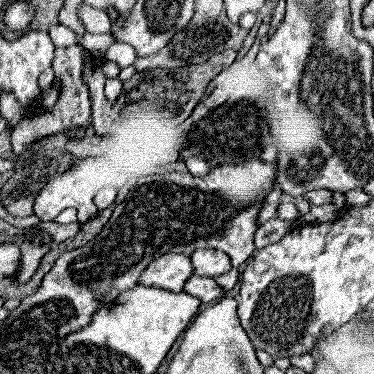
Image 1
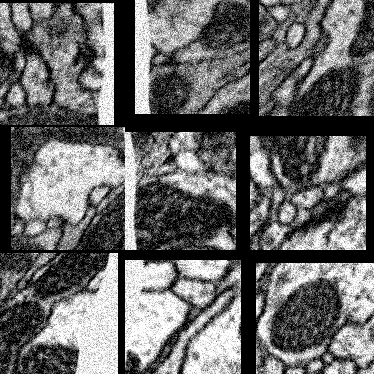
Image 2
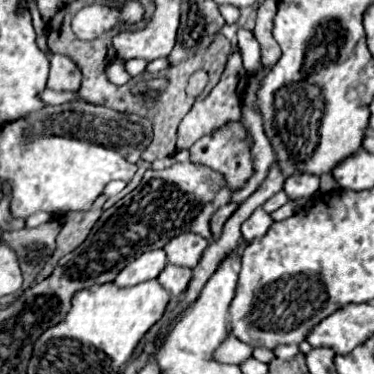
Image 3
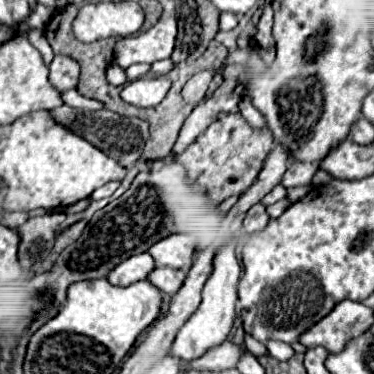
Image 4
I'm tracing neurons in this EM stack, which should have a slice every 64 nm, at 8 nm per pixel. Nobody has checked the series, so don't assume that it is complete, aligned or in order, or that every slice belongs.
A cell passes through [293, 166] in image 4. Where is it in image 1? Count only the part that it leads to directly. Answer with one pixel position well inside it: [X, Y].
[319, 198]

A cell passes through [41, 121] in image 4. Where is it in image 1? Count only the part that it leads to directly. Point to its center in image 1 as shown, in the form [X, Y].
[76, 188]

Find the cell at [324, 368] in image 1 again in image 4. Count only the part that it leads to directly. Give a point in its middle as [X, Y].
[316, 359]

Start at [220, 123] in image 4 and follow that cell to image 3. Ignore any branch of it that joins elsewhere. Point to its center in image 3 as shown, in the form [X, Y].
[228, 152]

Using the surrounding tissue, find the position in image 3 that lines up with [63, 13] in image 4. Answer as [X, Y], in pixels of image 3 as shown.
[62, 13]

